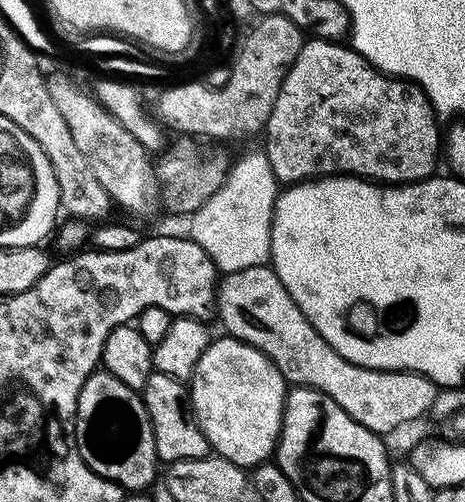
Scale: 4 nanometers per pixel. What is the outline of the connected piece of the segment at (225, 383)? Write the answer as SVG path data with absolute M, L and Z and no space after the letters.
M224 338L210 341L202 352L196 370L190 379L190 401L196 422L208 437L208 445L219 457L233 462L241 468L255 468L273 457L276 441L280 439L280 429L284 419L284 396L286 383L276 365L250 344L239 342L237 338Z

